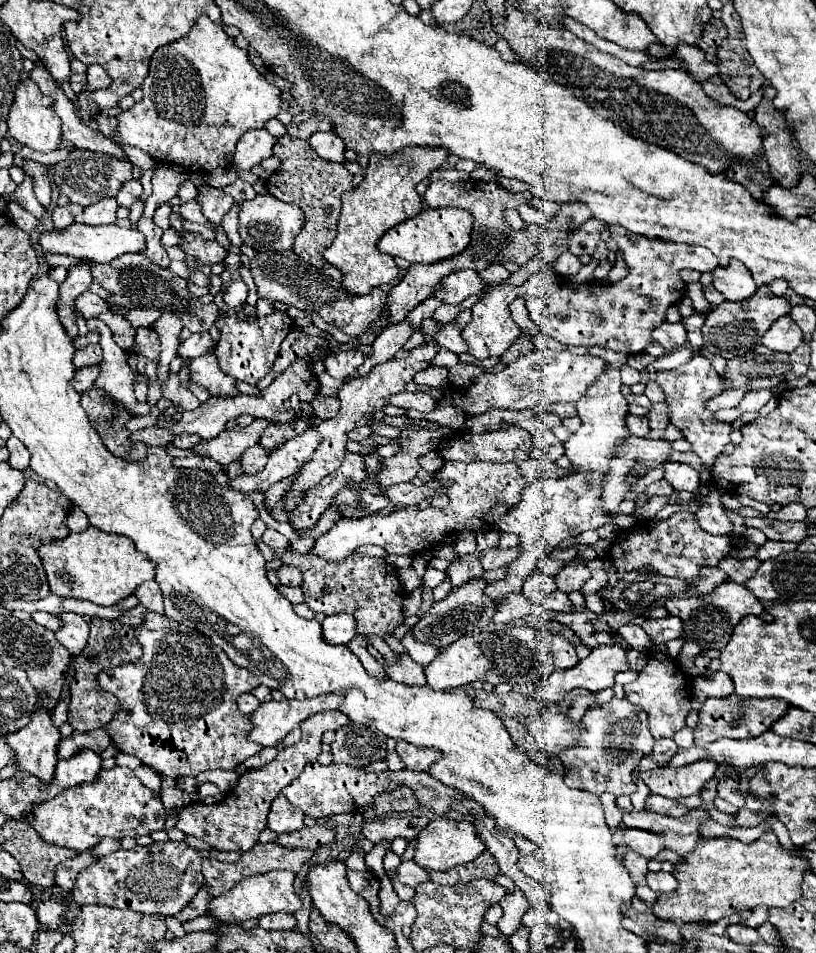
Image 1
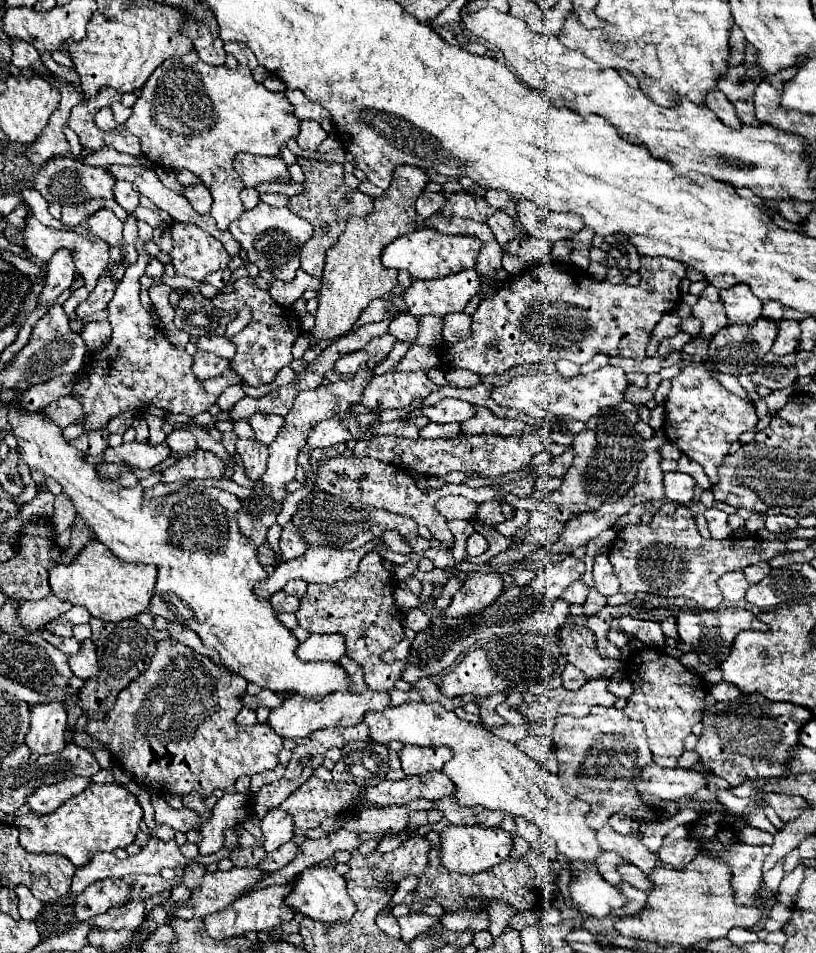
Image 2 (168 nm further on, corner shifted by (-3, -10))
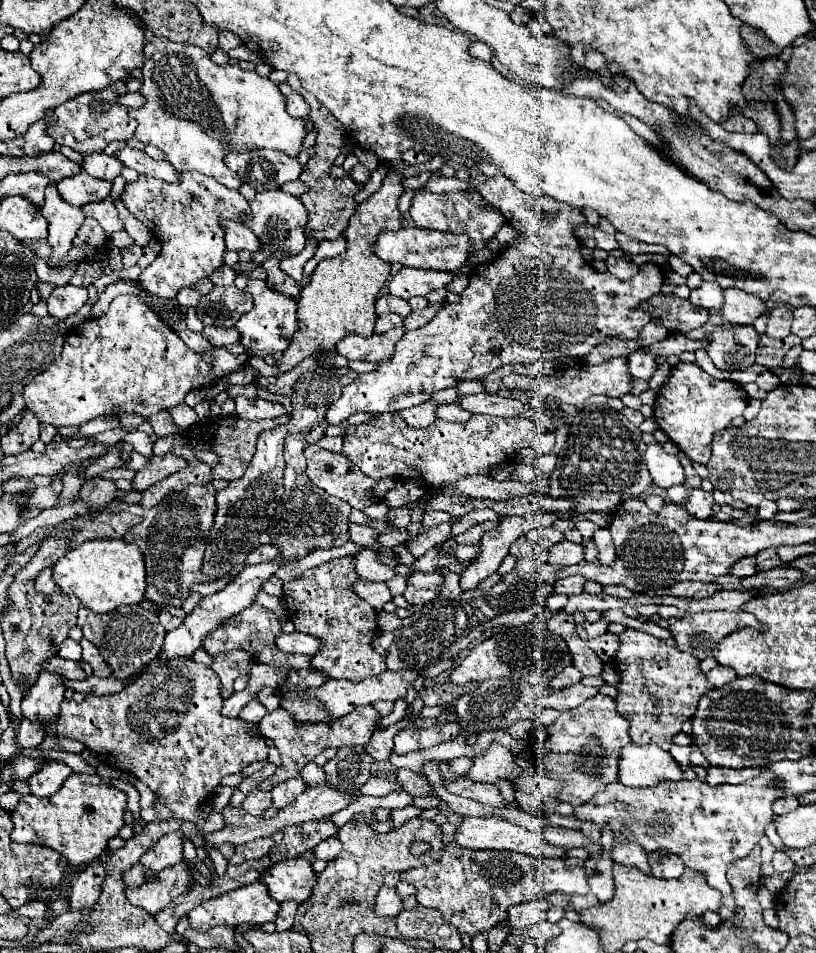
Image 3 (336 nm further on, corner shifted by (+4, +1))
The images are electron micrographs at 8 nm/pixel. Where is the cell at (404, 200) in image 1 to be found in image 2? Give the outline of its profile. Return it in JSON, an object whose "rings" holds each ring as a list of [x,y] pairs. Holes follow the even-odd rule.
{"rings":[[[398,165],[392,175],[392,185],[380,199],[374,199],[374,209],[366,217],[350,217],[338,243],[328,249],[322,275],[322,289],[318,297],[316,325],[312,329],[312,343],[322,339],[336,339],[352,329],[362,309],[372,299],[386,297],[398,285],[398,271],[386,269],[380,263],[380,253],[394,239],[416,231],[416,199],[424,191],[428,175],[424,169],[412,165]]]}

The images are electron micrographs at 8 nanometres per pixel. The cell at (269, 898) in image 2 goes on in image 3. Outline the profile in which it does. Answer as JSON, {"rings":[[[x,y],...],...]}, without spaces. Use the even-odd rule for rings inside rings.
{"rings":[[[255,882],[251,886],[243,886],[243,888],[231,890],[227,894],[221,894],[217,898],[211,898],[207,902],[201,902],[187,916],[189,916],[191,928],[195,928],[199,932],[207,932],[209,928],[219,926],[219,924],[227,924],[227,926],[255,924],[255,926],[261,926],[261,924],[273,922],[277,918],[277,912],[279,912],[279,904],[269,896],[267,888],[261,886],[261,882]]]}

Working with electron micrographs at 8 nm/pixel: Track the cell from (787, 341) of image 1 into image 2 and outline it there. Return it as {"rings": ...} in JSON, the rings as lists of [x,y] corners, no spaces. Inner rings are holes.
{"rings":[[[782,319],[778,327],[778,337],[772,345],[774,355],[790,355],[800,351],[800,325],[792,319]]]}

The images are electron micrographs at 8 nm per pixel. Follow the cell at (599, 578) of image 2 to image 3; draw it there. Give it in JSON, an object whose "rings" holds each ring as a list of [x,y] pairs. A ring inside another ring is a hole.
{"rings":[[[599,528],[593,536],[595,544],[597,544],[597,550],[599,550],[599,560],[603,564],[611,564],[615,560],[615,546],[613,546],[613,540],[611,540],[611,534],[607,528]]]}

